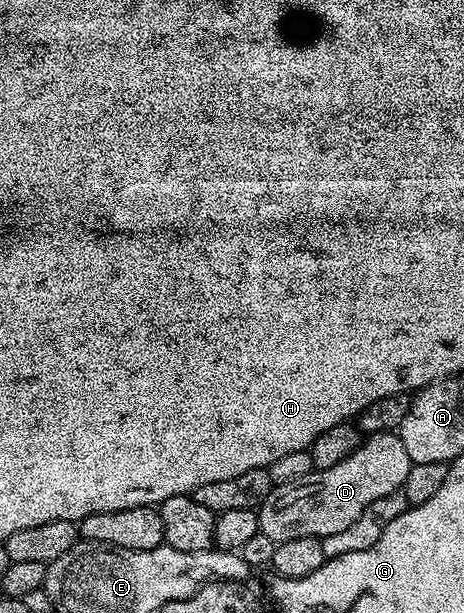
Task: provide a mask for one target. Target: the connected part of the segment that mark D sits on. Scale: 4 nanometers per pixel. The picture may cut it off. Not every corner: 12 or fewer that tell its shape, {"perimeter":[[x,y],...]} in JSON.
{"perimeter":[[398,432],[364,436],[341,463],[272,488],[259,532],[324,538],[412,467]]}

